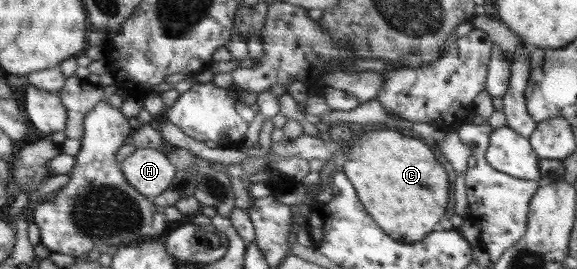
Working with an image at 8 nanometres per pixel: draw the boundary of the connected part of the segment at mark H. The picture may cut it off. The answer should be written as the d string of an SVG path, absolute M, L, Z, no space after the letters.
M137 148L120 165L129 185L151 199L169 188L176 174L165 152L153 148Z

